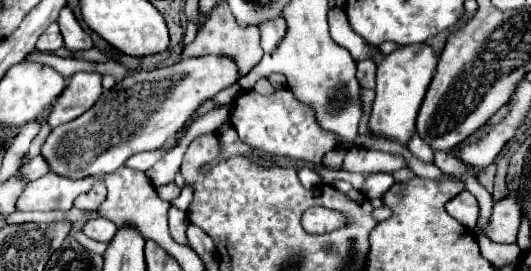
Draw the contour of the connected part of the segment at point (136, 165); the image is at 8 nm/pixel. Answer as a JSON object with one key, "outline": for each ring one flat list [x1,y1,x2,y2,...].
{"outline":[[147,151,141,152,130,157,125,165,129,168,146,172,152,168,160,157,164,157,166,151]]}

